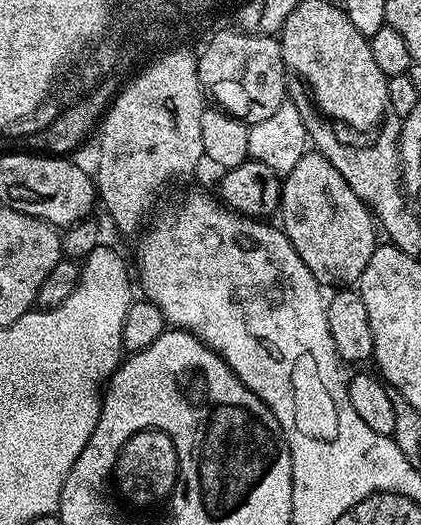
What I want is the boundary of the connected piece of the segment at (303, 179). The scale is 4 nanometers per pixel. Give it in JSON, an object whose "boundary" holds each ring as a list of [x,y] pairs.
{"boundary":[[[317,151],[305,152],[294,169],[283,178],[278,215],[282,217],[280,225],[289,237],[290,244],[316,277],[319,286],[348,287],[361,279],[372,253],[378,246],[376,221],[370,214],[369,207],[356,197],[352,187],[336,172],[336,167]]]}

